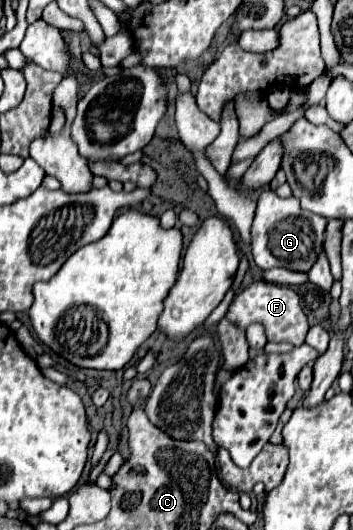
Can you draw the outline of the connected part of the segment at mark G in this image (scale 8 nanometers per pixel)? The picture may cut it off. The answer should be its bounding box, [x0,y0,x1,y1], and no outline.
[252,189,326,273]

